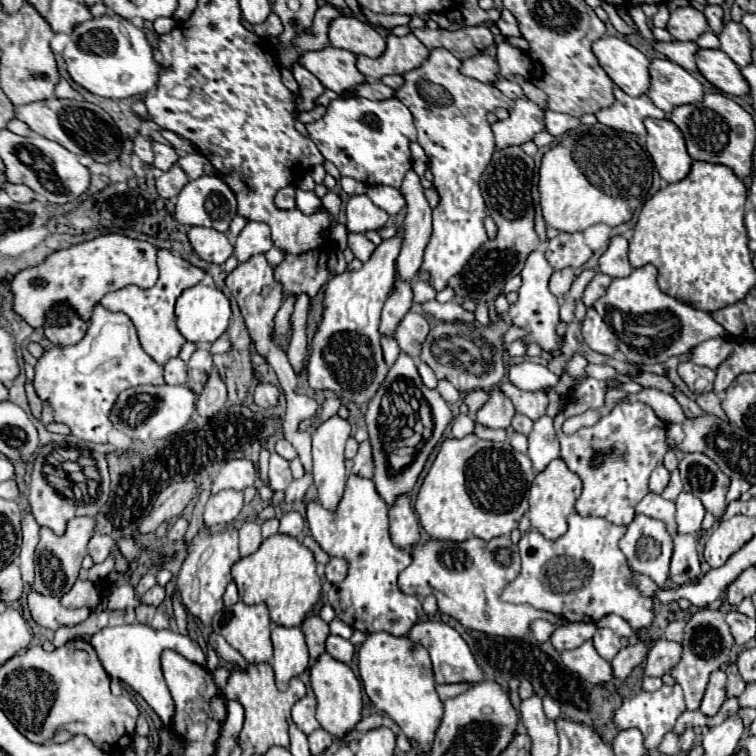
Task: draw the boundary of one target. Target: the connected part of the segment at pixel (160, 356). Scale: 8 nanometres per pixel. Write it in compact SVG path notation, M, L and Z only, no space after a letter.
M158 249L158 269L160 269L160 277L158 283L150 289L140 289L136 285L126 285L118 291L106 293L102 297L102 305L110 311L122 311L126 313L132 323L138 329L138 337L142 343L142 349L160 365L164 365L168 359L176 357L182 349L182 345L186 343L186 339L180 335L178 327L176 327L176 315L174 315L174 303L180 297L180 293L188 287L194 287L196 283L202 281L204 271L190 265L188 261L184 261L180 255L174 255L168 249Z

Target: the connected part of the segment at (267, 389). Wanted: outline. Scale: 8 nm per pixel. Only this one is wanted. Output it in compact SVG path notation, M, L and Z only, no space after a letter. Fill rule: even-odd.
M258 383L256 389L254 389L252 399L258 407L270 407L278 401L278 389L270 383Z

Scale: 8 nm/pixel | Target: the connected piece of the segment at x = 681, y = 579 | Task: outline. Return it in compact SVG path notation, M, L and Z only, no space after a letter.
M676 535L674 537L674 551L672 551L670 575L668 575L672 583L688 585L702 575L696 545L698 545L696 535Z

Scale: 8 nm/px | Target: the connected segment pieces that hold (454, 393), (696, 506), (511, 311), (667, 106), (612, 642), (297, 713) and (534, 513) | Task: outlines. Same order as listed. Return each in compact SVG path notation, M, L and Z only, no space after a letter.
M440 381L440 383L438 383L438 391L440 391L440 395L442 395L450 405L454 405L454 403L460 399L458 389L456 389L450 381Z
M680 493L676 499L676 531L698 533L704 519L704 505L692 493Z
M542 251L530 253L530 257L526 259L526 265L522 269L522 285L518 289L518 301L508 307L508 315L510 315L510 321L514 327L520 327L526 331L526 335L522 337L522 341L526 345L536 343L536 345L540 345L542 351L548 351L552 357L558 357L562 353L560 347L562 347L564 339L556 333L556 327L560 323L558 301L548 289L548 279L552 273L554 273L554 269L550 267L550 263L546 261Z
M652 59L650 77L652 85L648 97L666 115L670 115L672 109L678 105L700 103L706 93L704 85L692 73L688 73L670 59Z
M598 629L598 633L594 635L592 641L594 641L594 647L596 647L598 655L606 661L612 661L622 647L620 637L612 629Z
M304 697L300 699L294 707L292 707L292 721L306 733L310 735L312 731L316 731L320 727L320 723L314 717L316 713L316 699L314 697Z
M562 459L552 461L546 471L538 473L534 479L534 485L530 487L530 509L528 509L528 517L532 521L532 527L536 531L540 531L546 539L556 541L558 537L562 537L568 531L568 523L566 517L574 511L574 503L580 497L582 491L582 481L578 475L570 473L570 469L566 469L566 463Z

